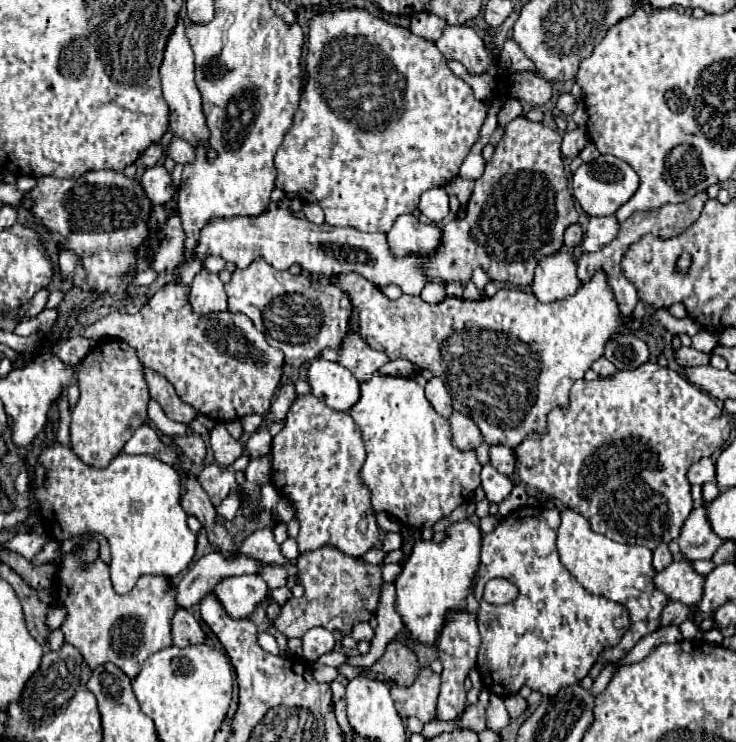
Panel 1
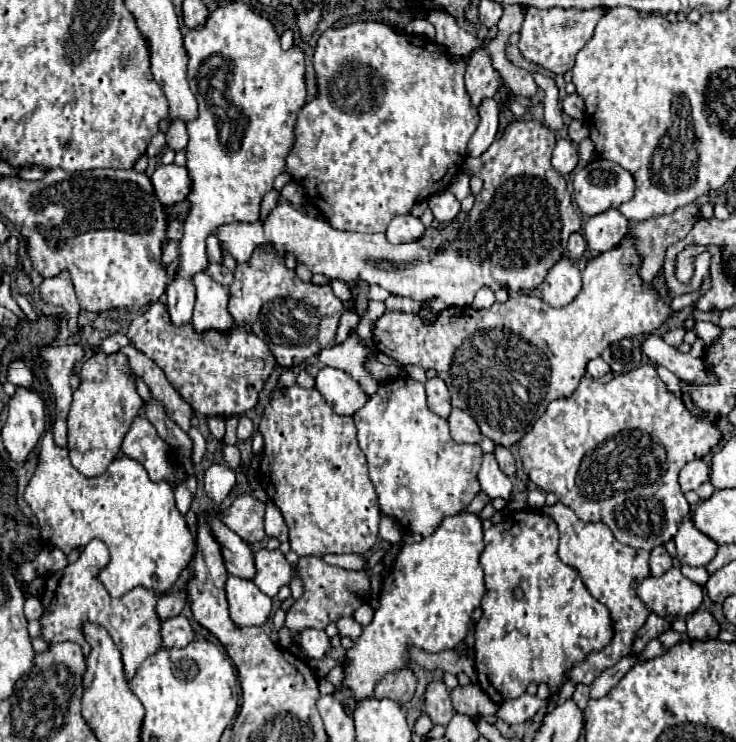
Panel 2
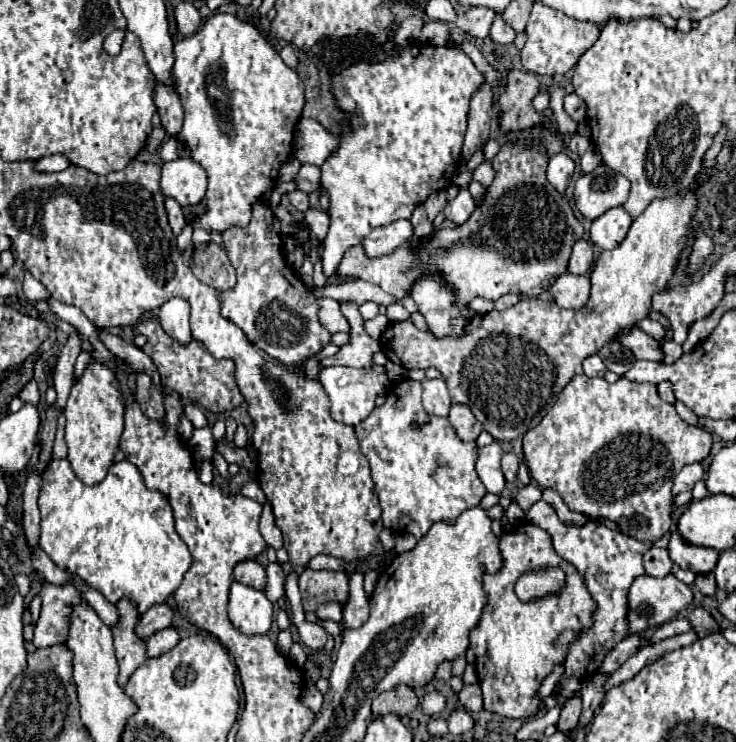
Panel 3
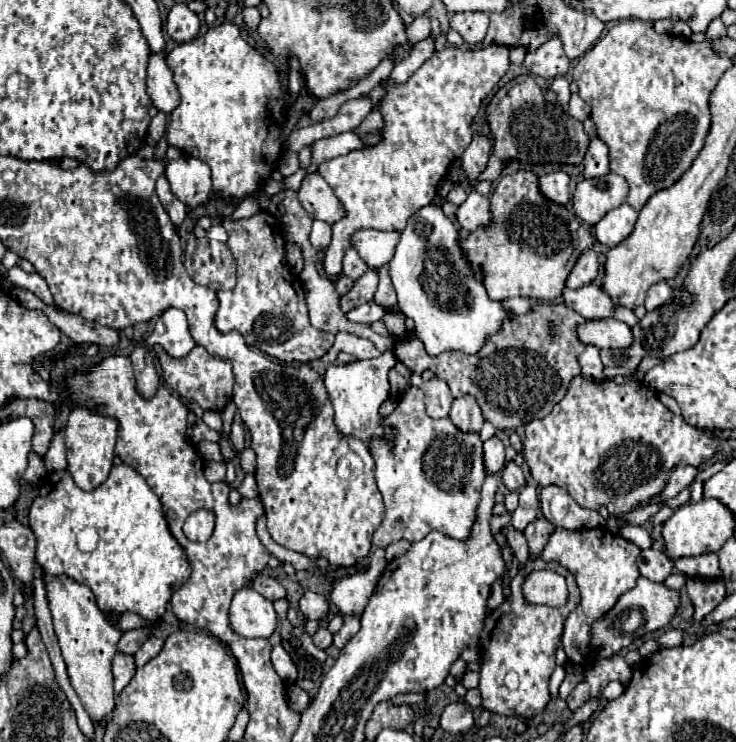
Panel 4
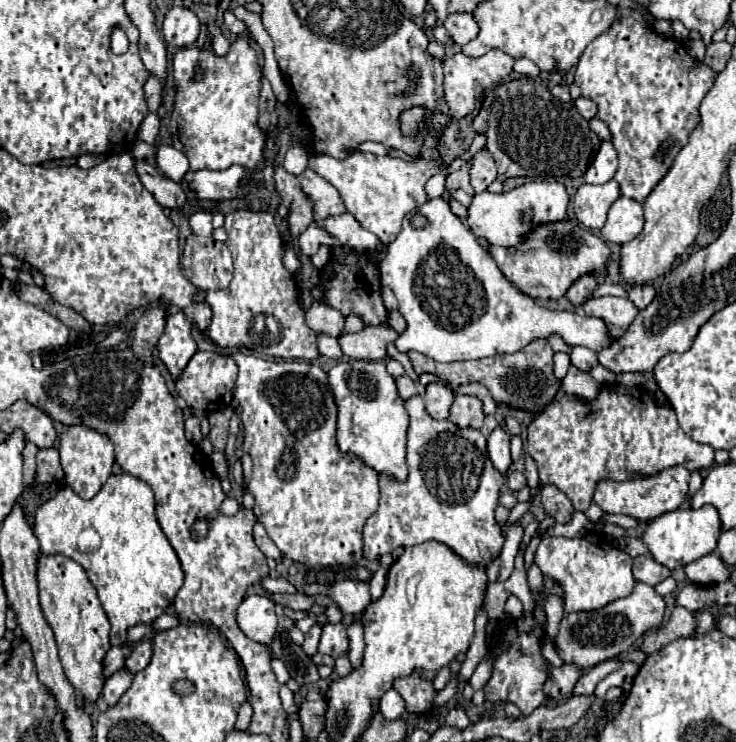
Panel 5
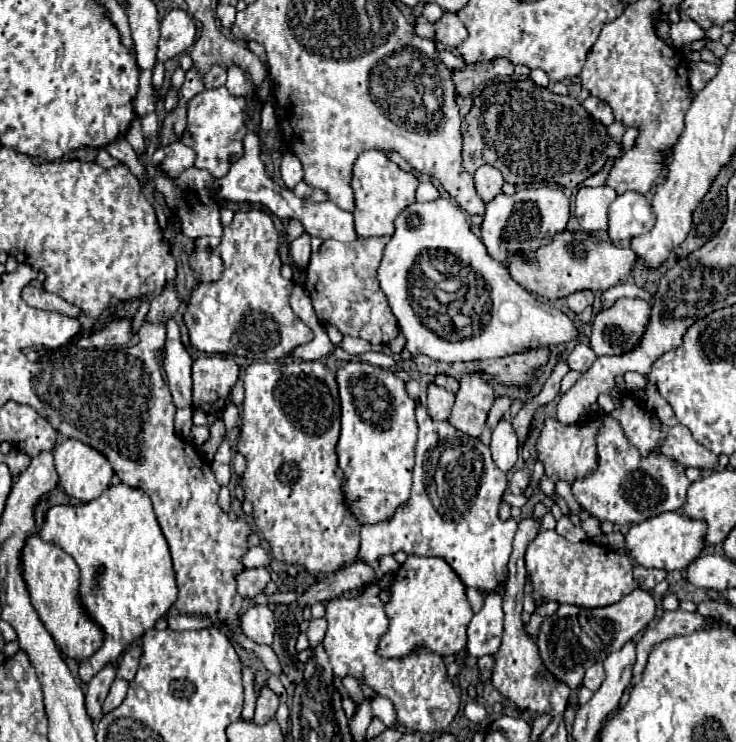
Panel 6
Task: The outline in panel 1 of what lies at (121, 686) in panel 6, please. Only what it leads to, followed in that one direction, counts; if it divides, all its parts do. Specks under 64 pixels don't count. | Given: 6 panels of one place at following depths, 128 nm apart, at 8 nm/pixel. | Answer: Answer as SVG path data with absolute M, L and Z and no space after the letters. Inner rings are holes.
M66 554L58 566L54 588L58 592L62 606L66 608L66 620L60 626L60 630L64 632L64 642L72 644L80 650L80 654L84 656L90 670L94 670L96 666L100 666L104 662L114 662L132 680L132 678L136 678L144 660L150 654L172 644L168 620L172 618L172 612L178 610L176 602L174 602L176 588L164 576L142 576L130 594L118 596L112 590L110 574L108 574L108 568L102 562L102 558L96 558L94 562L84 562L76 554Z

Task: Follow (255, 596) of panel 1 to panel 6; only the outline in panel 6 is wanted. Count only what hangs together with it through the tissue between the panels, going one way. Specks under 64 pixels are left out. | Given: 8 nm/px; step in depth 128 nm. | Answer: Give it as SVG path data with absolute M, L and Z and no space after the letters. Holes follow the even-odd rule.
M252 606L242 616L240 626L244 634L254 640L256 644L272 644L276 634L276 620L274 612L268 606Z

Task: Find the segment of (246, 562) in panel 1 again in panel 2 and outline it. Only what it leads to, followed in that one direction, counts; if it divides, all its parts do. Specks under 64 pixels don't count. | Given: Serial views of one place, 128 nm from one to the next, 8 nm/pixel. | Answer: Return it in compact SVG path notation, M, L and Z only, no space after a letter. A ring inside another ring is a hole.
M178 592L178 594L164 594L160 596L158 604L156 604L156 614L158 618L164 622L168 618L174 618L180 614L180 610L184 608L186 604L186 594L184 592Z

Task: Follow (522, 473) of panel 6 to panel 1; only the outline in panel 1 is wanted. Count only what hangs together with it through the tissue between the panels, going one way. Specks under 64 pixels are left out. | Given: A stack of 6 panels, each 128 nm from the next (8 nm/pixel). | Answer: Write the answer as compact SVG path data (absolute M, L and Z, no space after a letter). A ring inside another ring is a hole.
M490 446L490 464L492 464L500 474L512 476L514 464L516 464L514 450L508 448L508 446Z

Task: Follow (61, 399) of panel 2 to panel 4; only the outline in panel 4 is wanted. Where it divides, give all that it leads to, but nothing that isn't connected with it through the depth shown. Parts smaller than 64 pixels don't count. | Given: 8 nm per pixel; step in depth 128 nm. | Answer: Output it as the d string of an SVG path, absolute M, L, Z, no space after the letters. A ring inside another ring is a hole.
M56 432L50 444L50 450L44 456L44 464L48 472L62 472L66 468L66 448L64 448L64 434Z

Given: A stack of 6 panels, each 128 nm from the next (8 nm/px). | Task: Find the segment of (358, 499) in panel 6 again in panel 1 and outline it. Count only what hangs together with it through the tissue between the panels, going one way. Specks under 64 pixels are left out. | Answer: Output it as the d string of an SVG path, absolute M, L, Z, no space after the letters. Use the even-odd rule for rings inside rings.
M316 358L308 368L308 382L312 394L334 410L348 412L360 400L360 384L340 364Z

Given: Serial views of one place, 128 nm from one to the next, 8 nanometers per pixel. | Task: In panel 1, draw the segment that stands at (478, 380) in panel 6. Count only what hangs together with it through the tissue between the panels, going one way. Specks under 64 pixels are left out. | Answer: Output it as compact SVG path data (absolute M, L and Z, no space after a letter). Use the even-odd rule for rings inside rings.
M452 412L450 426L452 426L452 444L460 450L476 450L484 442L478 426L460 412Z

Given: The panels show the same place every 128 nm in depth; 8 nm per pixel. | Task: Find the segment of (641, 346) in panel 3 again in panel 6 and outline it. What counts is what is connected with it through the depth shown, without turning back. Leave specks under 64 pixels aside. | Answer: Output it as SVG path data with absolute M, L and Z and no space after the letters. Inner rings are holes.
M436 198L432 202L414 202L396 216L394 224L396 232L386 244L378 266L378 282L392 314L400 324L406 338L406 350L410 354L424 354L440 362L474 362L502 358L538 346L566 344L576 336L576 326L564 312L534 298L512 280L504 264L488 256L482 240L470 230L466 212L452 200ZM444 280L456 280L460 290L440 290L436 284Z

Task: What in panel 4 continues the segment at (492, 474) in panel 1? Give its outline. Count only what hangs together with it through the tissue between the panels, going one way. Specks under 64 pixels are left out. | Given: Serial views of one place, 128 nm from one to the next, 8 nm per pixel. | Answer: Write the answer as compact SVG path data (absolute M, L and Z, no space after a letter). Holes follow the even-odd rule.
M498 436L484 442L484 466L488 474L498 472L504 466L504 442Z

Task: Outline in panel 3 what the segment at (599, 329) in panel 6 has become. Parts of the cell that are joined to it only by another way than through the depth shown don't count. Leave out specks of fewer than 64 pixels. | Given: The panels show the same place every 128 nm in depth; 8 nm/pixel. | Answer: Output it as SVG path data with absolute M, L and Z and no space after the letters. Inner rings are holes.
M566 272L564 276L560 276L560 280L556 280L556 284L552 284L550 294L554 296L558 306L582 310L590 298L590 276L572 276L570 272ZM648 318L640 320L640 322L636 324L636 328L644 330L644 332L646 332L648 336L652 336L652 338L660 338L660 336L664 334L664 328L662 328L662 324L658 324L658 322L652 322L652 320L648 320Z

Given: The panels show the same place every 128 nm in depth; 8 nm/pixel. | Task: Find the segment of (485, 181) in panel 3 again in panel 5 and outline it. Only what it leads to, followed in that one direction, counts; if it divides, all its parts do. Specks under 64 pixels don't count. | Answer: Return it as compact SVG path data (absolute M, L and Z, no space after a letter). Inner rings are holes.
M520 78L496 86L486 94L472 128L486 136L488 150L498 166L498 180L508 178L580 178L600 150L600 138L590 130L572 102L560 102L542 80Z

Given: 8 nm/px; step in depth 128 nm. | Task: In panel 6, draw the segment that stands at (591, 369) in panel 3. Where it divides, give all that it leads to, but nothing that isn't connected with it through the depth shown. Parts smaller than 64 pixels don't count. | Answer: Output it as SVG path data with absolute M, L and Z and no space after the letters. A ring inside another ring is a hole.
M576 344L576 348L566 356L566 364L570 370L586 372L596 358L598 356L592 352L592 348L588 344Z

